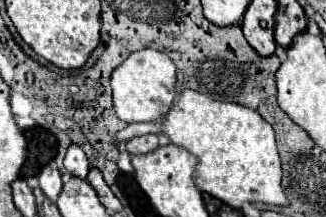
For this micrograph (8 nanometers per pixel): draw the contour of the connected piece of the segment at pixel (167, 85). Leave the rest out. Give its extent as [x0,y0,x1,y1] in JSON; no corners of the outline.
[111,49,175,123]

